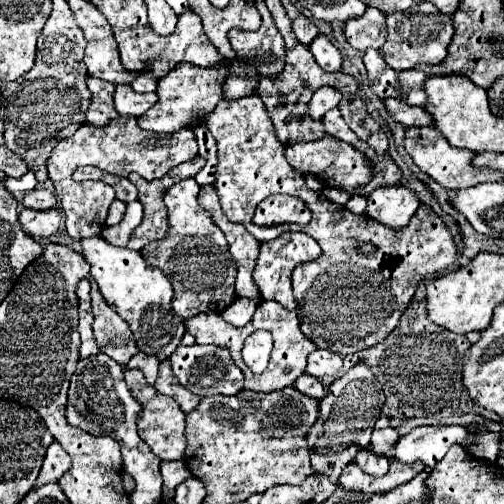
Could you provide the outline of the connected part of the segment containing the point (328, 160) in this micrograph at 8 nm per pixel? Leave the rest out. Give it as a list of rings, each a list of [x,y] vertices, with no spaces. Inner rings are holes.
[[[325,133],[317,141],[303,141],[297,145],[286,146],[285,157],[287,157],[289,165],[295,167],[299,173],[313,175],[319,181],[323,181],[323,185],[341,189],[349,195],[355,195],[357,189],[365,187],[373,179],[373,163],[361,151],[357,151],[353,145],[349,145],[341,139],[335,139],[329,133]]]

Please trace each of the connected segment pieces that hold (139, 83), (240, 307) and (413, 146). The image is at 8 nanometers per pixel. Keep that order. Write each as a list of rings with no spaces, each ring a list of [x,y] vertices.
[[[141,73],[139,79],[135,79],[131,85],[133,85],[133,89],[137,89],[139,93],[145,93],[145,91],[155,91],[157,81],[151,77],[151,73]]]
[[[235,299],[227,309],[221,311],[223,319],[235,327],[245,327],[253,313],[255,313],[257,303],[253,303],[253,299]]]
[[[435,125],[431,127],[411,127],[407,129],[405,135],[405,149],[407,153],[413,157],[413,161],[421,167],[423,173],[431,175],[437,183],[441,183],[445,189],[463,189],[463,187],[475,187],[479,183],[487,183],[487,181],[501,181],[503,173],[497,173],[493,169],[485,169],[485,167],[475,167],[473,165],[473,157],[475,153],[469,149],[459,149],[459,147],[451,147],[445,137],[439,133],[439,129]]]

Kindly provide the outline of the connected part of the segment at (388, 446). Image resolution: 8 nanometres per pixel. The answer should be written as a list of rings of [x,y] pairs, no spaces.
[[[381,417],[381,421],[383,421],[383,427],[375,427],[373,429],[371,447],[373,447],[373,451],[381,451],[381,455],[383,455],[383,453],[387,453],[387,451],[393,449],[393,445],[399,439],[399,433],[397,433],[395,427],[391,427],[391,423],[389,423],[387,417]]]

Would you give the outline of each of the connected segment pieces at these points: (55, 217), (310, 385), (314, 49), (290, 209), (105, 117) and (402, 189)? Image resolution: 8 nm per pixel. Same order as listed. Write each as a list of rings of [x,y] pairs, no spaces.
[[[23,207],[19,213],[19,219],[21,219],[21,225],[25,227],[25,231],[29,231],[29,235],[49,237],[49,235],[55,235],[59,231],[61,213],[57,207],[45,209],[45,211]]]
[[[301,375],[301,377],[293,383],[293,387],[299,389],[301,393],[313,397],[313,399],[323,399],[323,397],[327,395],[323,383],[321,383],[317,377],[313,377],[313,375]]]
[[[317,35],[313,39],[313,43],[309,45],[315,61],[329,73],[333,71],[339,71],[341,69],[341,63],[343,63],[343,55],[341,51],[335,47],[335,43],[327,37],[327,35]]]
[[[271,195],[265,201],[261,201],[261,205],[257,205],[253,223],[255,225],[279,225],[279,223],[307,225],[311,217],[313,217],[311,209],[299,197]]]
[[[89,75],[87,87],[91,93],[91,105],[87,109],[87,125],[103,129],[119,115],[113,105],[113,87],[115,85]]]
[[[401,183],[377,187],[367,195],[367,215],[393,229],[405,227],[419,205],[417,193]]]

